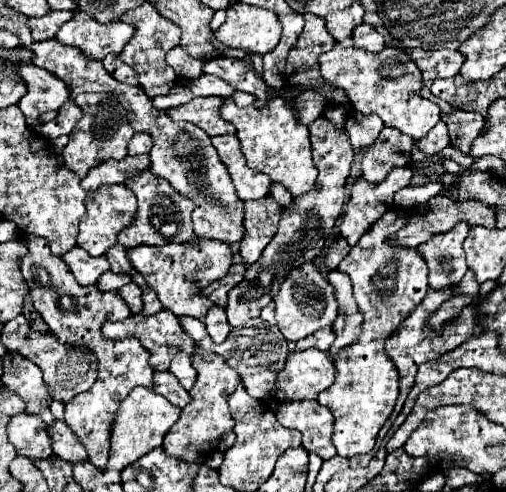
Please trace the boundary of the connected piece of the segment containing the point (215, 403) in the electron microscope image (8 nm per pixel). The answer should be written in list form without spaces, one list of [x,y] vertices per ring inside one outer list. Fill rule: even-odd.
[[[202,352],[202,356],[192,356],[192,366],[198,368],[198,378],[194,388],[190,388],[192,402],[182,408],[180,420],[170,428],[170,432],[164,436],[164,452],[186,460],[190,464],[204,464],[216,450],[226,432],[232,432],[234,428],[234,418],[230,416],[228,410],[228,396],[236,390],[240,376],[236,374],[234,368],[230,368],[222,356],[214,352]]]

